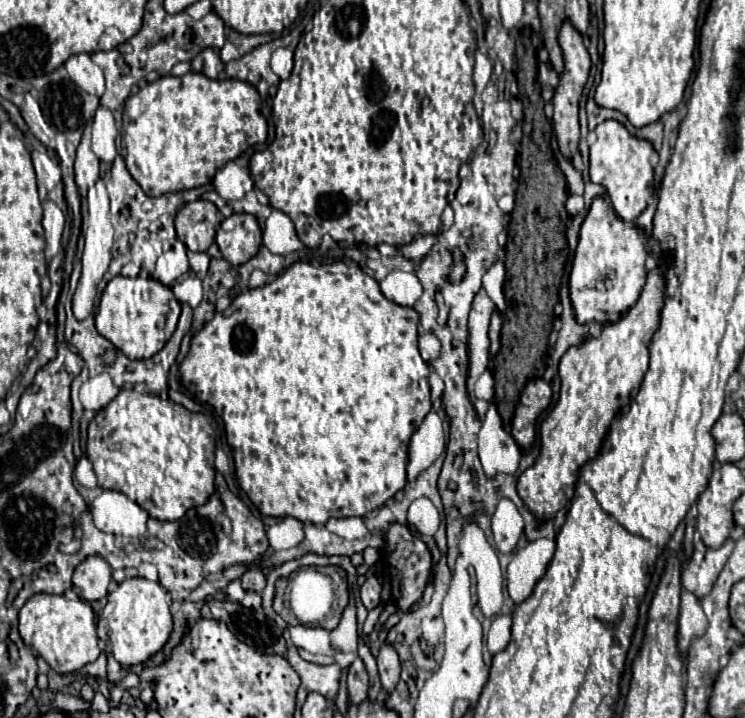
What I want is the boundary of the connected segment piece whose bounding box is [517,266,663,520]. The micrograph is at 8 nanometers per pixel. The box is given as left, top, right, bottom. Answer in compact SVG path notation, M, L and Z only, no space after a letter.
M655 266L649 276L647 284L637 300L637 304L617 322L605 324L599 336L587 338L579 346L571 346L567 354L561 358L559 376L561 376L561 396L551 414L541 422L541 456L535 466L527 468L517 482L517 494L527 504L527 508L537 516L537 520L553 518L561 508L569 504L575 492L575 478L579 468L589 462L603 446L603 438L611 428L615 414L621 410L621 390L639 390L641 380L649 366L649 342L659 328L659 310L663 308L663 266Z

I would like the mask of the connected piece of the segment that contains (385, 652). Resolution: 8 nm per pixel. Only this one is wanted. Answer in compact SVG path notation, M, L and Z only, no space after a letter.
M391 644L381 646L379 656L377 656L377 666L379 666L381 690L385 696L389 696L395 690L395 686L399 682L399 674L401 674L401 662L399 662L399 656Z

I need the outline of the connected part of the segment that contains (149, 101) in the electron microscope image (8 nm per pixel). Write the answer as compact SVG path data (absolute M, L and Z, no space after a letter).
M189 72L181 78L161 76L155 82L147 82L141 90L125 102L123 130L127 148L127 168L147 196L163 196L169 192L181 192L203 186L213 180L213 174L227 162L235 160L249 146L267 140L267 120L261 114L261 100L255 86L241 80L211 80L205 74Z

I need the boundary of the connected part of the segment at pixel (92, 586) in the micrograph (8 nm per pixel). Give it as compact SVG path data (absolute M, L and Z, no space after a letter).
M89 556L75 568L73 574L75 594L87 602L105 598L109 592L109 582L111 582L111 566L99 556Z

